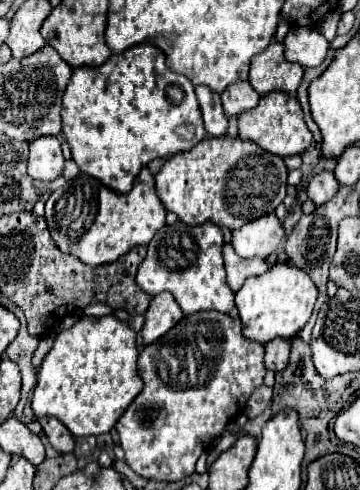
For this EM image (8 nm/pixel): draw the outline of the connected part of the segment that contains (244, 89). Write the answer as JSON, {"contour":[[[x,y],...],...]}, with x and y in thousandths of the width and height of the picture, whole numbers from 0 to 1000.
{"contour":[[[661,165],[661,169],[633,173],[633,182],[622,182],[622,190],[611,198],[617,198],[622,231],[633,239],[667,235],[672,227],[711,218],[722,206],[722,194],[700,182],[700,173],[689,165]]]}

